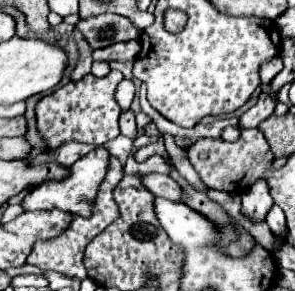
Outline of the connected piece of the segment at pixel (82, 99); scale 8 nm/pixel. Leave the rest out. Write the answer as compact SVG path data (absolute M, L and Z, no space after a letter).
M112 70L106 78L96 78L88 74L80 82L68 82L66 86L44 96L36 106L38 130L46 140L46 150L56 150L68 140L78 140L86 144L104 144L120 134L118 116L120 106L114 98L114 90L124 76Z

